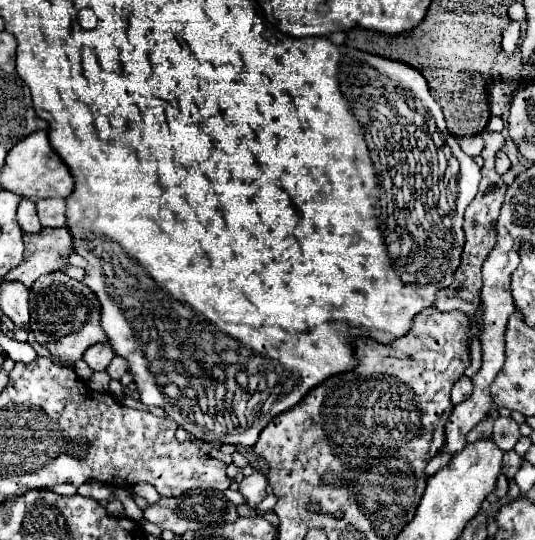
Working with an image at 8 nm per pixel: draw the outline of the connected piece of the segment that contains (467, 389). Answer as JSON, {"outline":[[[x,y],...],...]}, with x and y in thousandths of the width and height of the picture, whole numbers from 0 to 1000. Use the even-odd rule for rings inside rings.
{"outline":[[[860,698],[860,702],[852,706],[852,713],[845,717],[845,731],[841,731],[845,750],[856,750],[856,746],[864,746],[867,739],[875,739],[875,731],[882,728],[882,720],[886,720],[882,706],[879,706],[875,698]]]}

